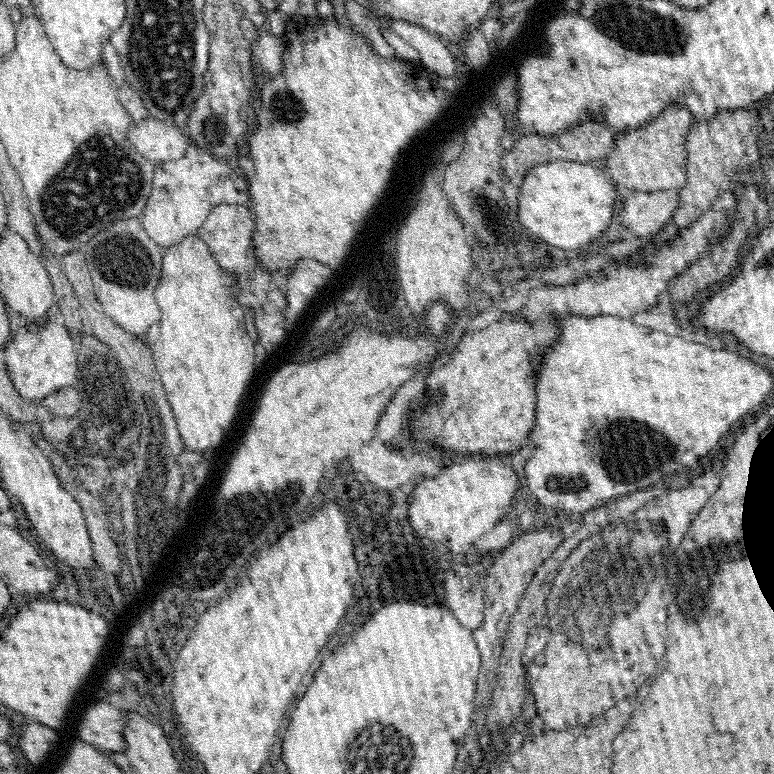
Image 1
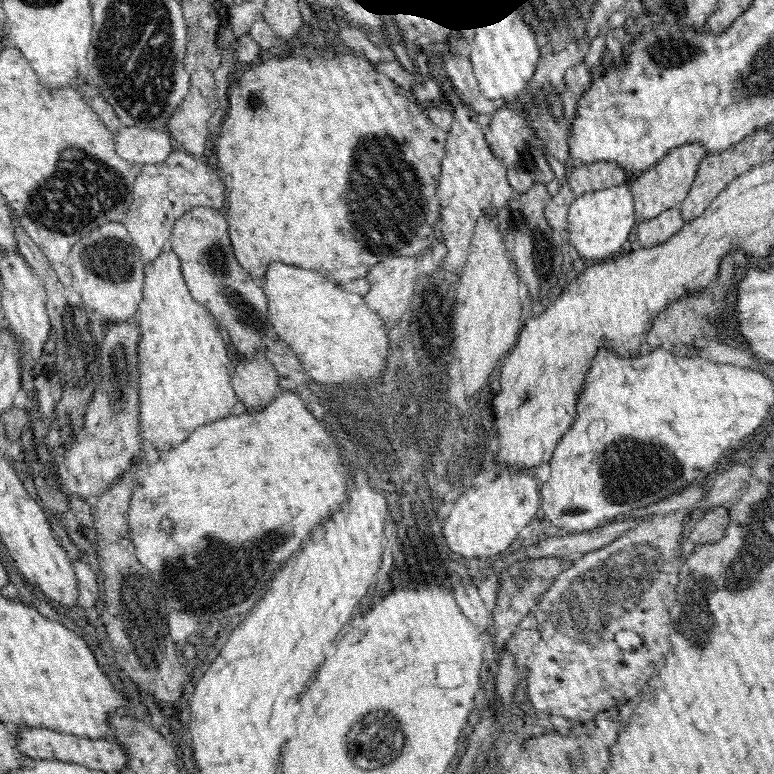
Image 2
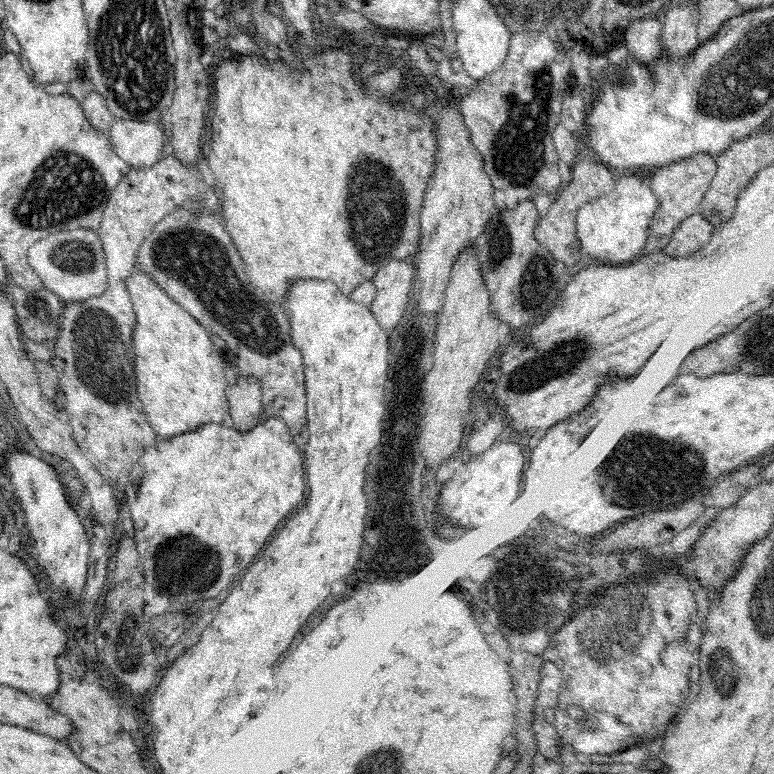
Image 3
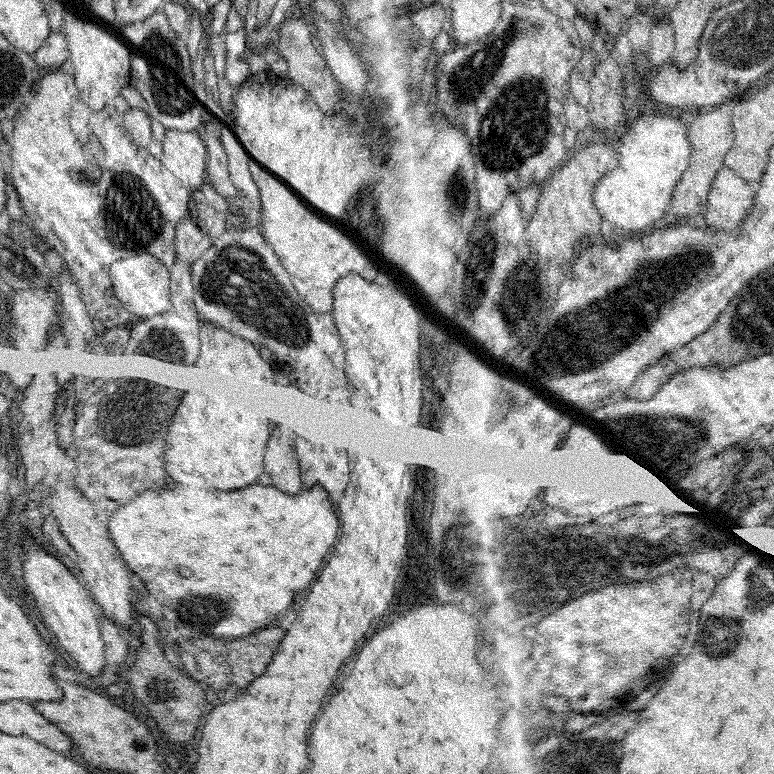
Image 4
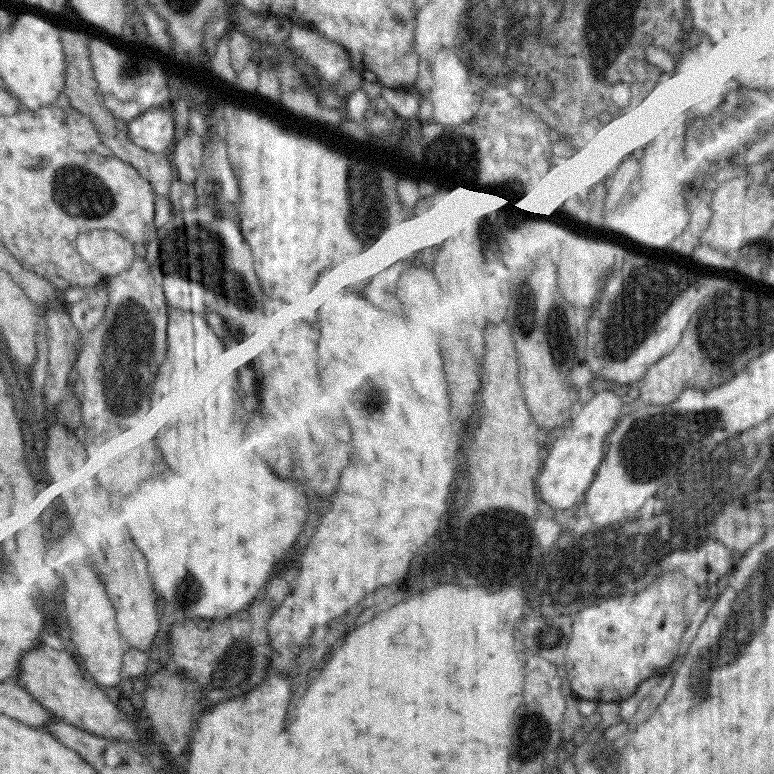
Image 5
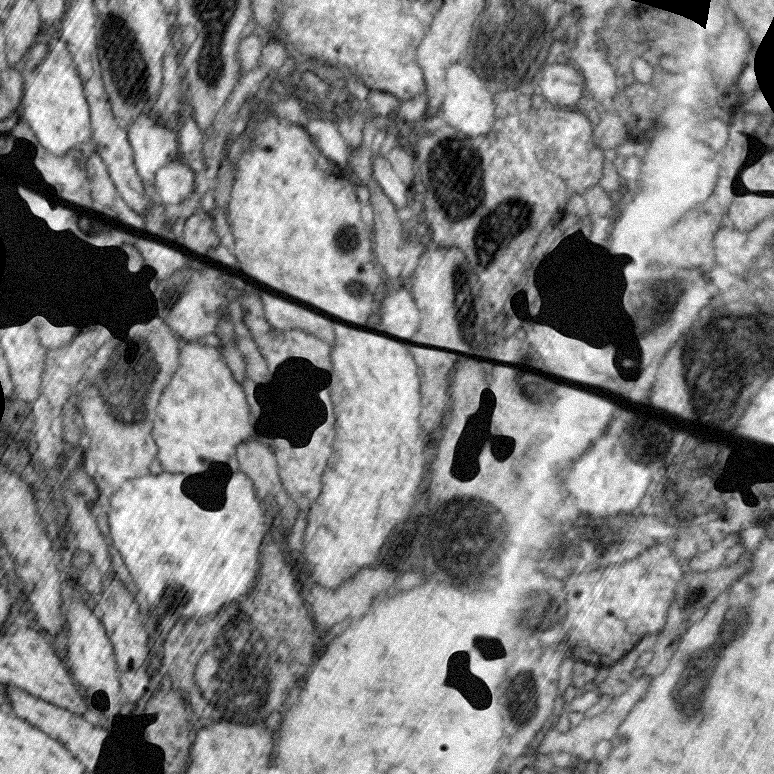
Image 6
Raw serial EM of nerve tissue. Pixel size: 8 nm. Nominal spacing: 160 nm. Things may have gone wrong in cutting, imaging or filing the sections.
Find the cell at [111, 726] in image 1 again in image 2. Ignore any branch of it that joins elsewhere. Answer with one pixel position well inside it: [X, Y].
[40, 743]

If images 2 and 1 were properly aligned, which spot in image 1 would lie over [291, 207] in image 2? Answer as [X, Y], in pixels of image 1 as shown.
[335, 225]

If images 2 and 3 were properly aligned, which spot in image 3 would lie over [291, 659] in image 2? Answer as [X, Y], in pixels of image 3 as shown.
[254, 652]

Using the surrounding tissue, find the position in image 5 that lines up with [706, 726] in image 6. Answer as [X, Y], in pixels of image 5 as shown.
[710, 757]

